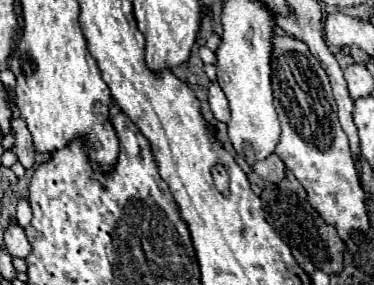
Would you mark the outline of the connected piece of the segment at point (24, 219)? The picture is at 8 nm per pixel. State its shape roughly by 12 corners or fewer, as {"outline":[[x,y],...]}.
{"outline":[[26,199],[18,201],[18,225],[30,225],[32,209]]}

